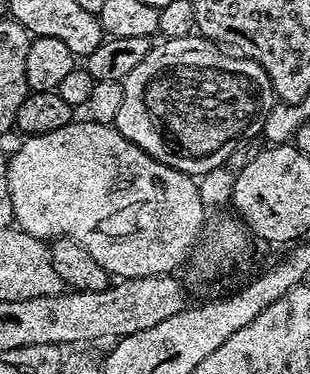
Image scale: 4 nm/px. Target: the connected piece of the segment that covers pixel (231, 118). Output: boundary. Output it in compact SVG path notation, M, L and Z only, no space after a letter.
M192 33L180 39L169 39L160 42L160 44L160 47L159 44L152 46L150 53L145 57L145 61L141 61L141 65L137 65L137 69L133 69L133 73L129 73L129 77L123 79L121 109L117 109L117 117L113 125L125 138L133 141L133 145L137 145L142 151L149 153L149 157L153 157L178 171L184 171L186 175L200 177L209 173L210 170L224 166L228 157L233 153L233 149L237 149L237 145L254 140L254 135L258 136L262 132L265 119L277 102L275 91L272 90L271 82L265 71L253 60L228 53L224 48L219 47L216 43L210 43L208 39L204 39L198 33Z

